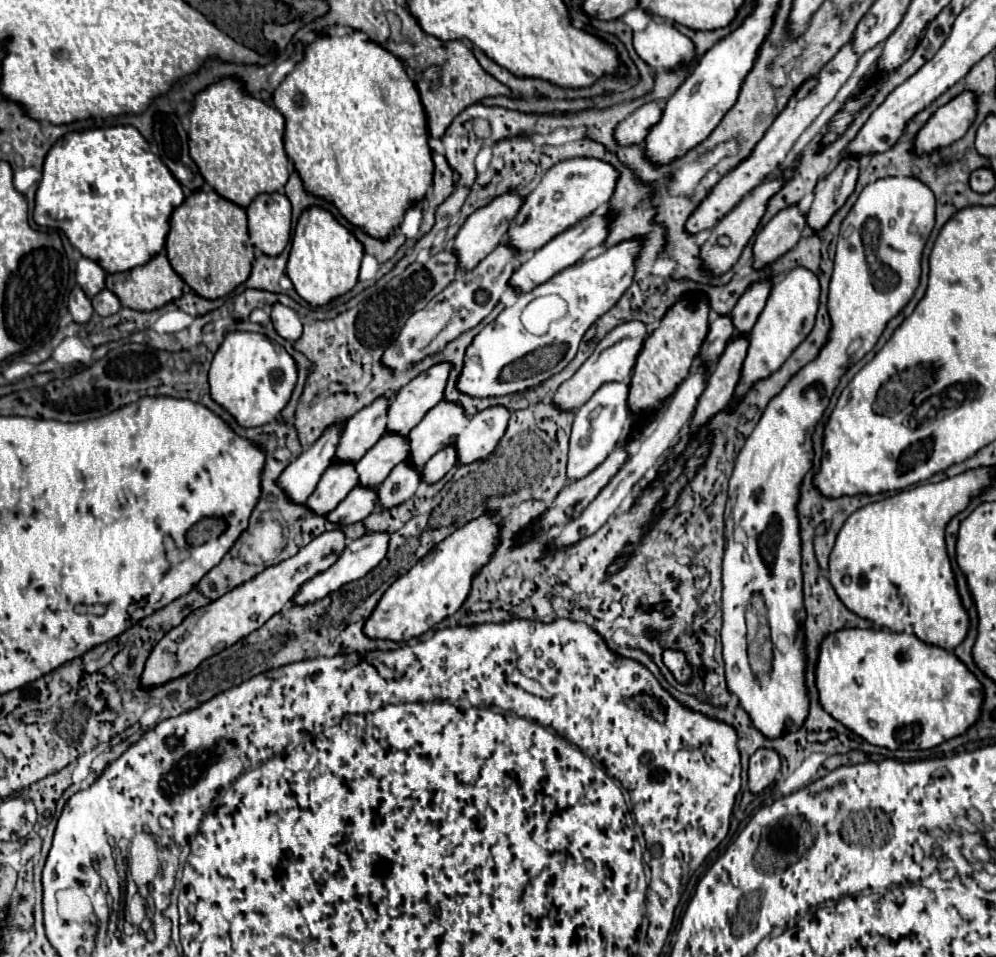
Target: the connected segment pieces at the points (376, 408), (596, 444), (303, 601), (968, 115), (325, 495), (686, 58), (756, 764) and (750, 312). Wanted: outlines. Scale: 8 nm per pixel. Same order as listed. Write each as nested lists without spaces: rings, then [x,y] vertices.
[[[376,399],[366,409],[358,411],[348,419],[342,437],[336,445],[336,453],[332,461],[354,461],[358,463],[364,453],[378,443],[378,439],[386,433],[386,399]]]
[[[606,383],[602,385],[588,403],[584,403],[574,413],[574,425],[570,435],[570,453],[568,453],[568,469],[566,477],[570,481],[586,477],[590,471],[594,471],[626,437],[628,429],[632,425],[630,407],[628,407],[628,385],[626,383]]]
[[[368,533],[368,535],[364,535],[364,537],[356,539],[356,541],[350,541],[350,543],[344,547],[344,551],[342,551],[342,555],[338,557],[338,561],[336,561],[330,569],[326,569],[326,571],[314,575],[312,579],[308,579],[308,581],[298,589],[298,593],[294,595],[292,603],[294,603],[294,605],[310,605],[310,603],[314,603],[314,601],[320,601],[320,599],[328,597],[328,595],[334,593],[334,591],[338,591],[342,585],[362,579],[368,571],[372,571],[372,569],[384,559],[386,549],[388,549],[388,533]]]
[[[968,89],[958,93],[948,103],[936,107],[936,111],[928,117],[926,125],[918,129],[912,151],[916,155],[924,155],[934,149],[952,145],[966,135],[966,131],[974,123],[976,113],[976,93]]]
[[[334,463],[320,477],[314,493],[304,505],[310,505],[314,513],[328,515],[336,505],[358,485],[358,475],[350,463]]]
[[[650,19],[644,31],[634,33],[634,49],[656,69],[674,69],[694,59],[694,43],[672,23],[658,23],[656,19]]]
[[[758,749],[748,763],[748,787],[756,795],[774,783],[780,771],[780,757],[774,749]]]
[[[764,279],[764,281],[758,281],[754,283],[742,297],[740,301],[736,303],[734,311],[730,313],[730,319],[732,319],[732,325],[734,325],[734,333],[736,335],[748,335],[750,329],[754,327],[758,315],[762,313],[764,305],[766,305],[766,299],[770,295],[770,287],[772,287],[772,281]]]

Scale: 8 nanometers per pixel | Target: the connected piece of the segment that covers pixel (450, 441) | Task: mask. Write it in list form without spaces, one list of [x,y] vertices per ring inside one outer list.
[[[440,401],[410,431],[410,453],[406,461],[420,469],[436,451],[454,445],[458,433],[468,425],[470,417],[456,403]]]

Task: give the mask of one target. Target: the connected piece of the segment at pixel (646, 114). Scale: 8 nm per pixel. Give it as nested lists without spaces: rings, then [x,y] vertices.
[[[646,103],[616,125],[614,139],[618,141],[618,145],[642,145],[648,129],[656,125],[660,117],[662,107],[658,103]]]

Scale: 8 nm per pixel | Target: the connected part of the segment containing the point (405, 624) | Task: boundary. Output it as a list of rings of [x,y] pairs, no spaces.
[[[482,515],[440,541],[406,575],[398,577],[394,585],[386,589],[374,607],[374,613],[370,613],[364,623],[364,635],[370,639],[388,639],[400,643],[426,633],[442,619],[456,613],[470,593],[472,577],[482,565],[488,563],[494,547],[498,545],[500,521],[500,515]]]

